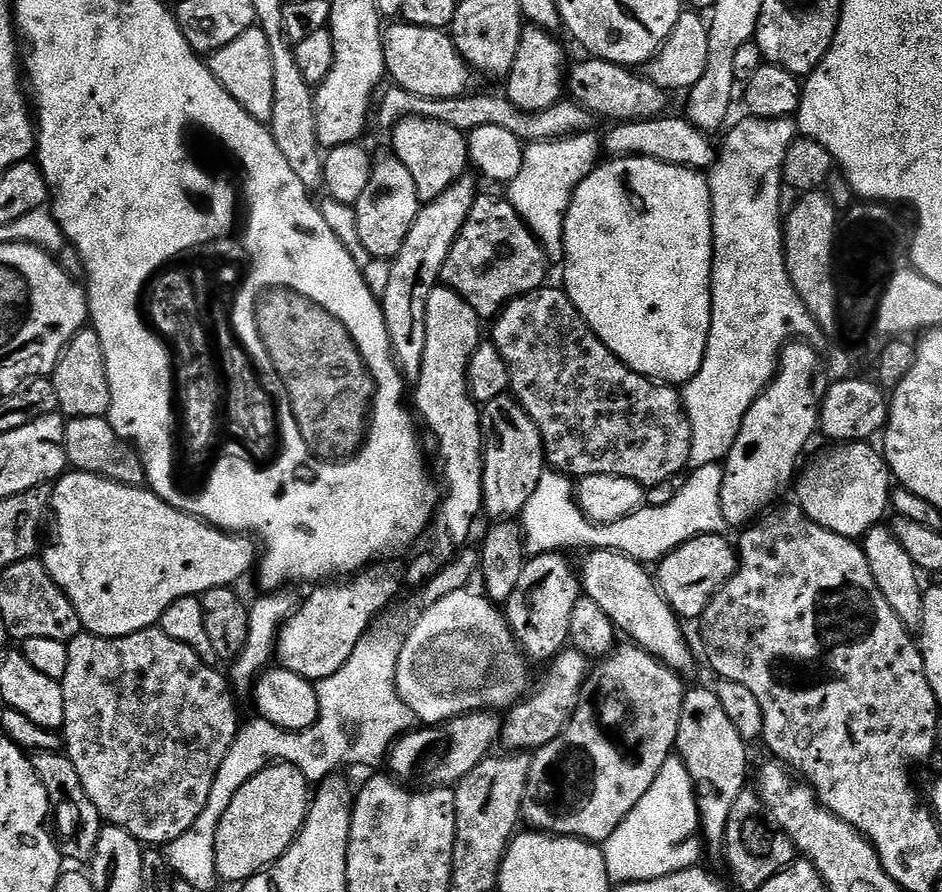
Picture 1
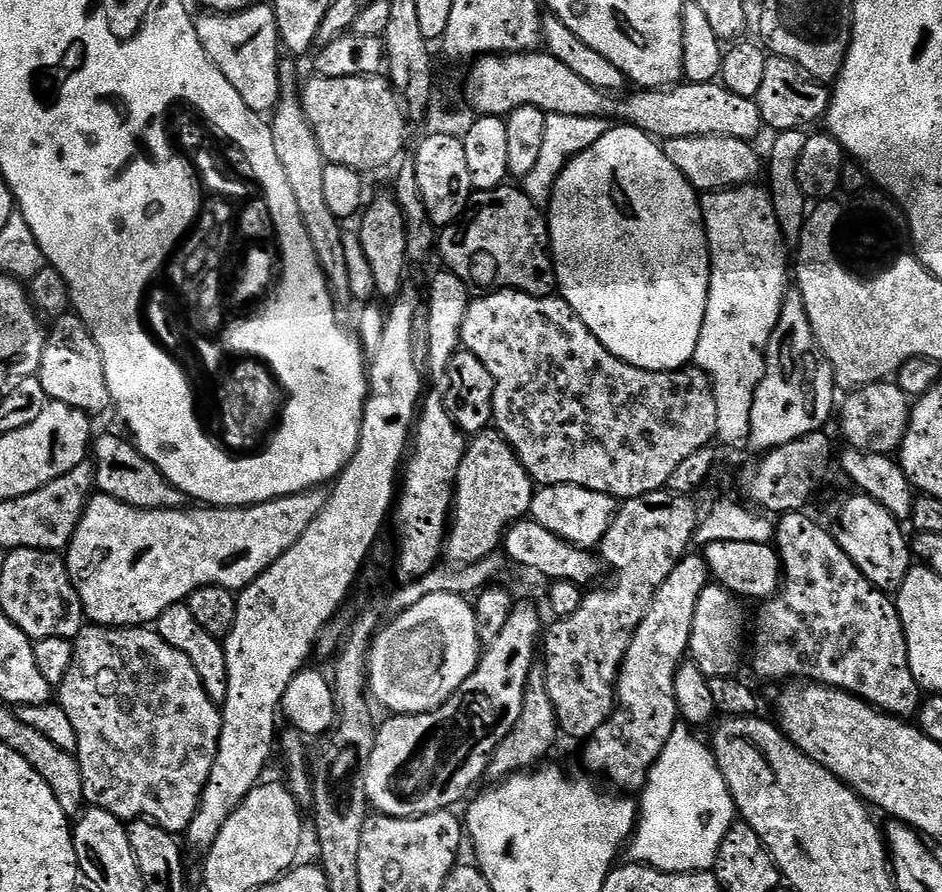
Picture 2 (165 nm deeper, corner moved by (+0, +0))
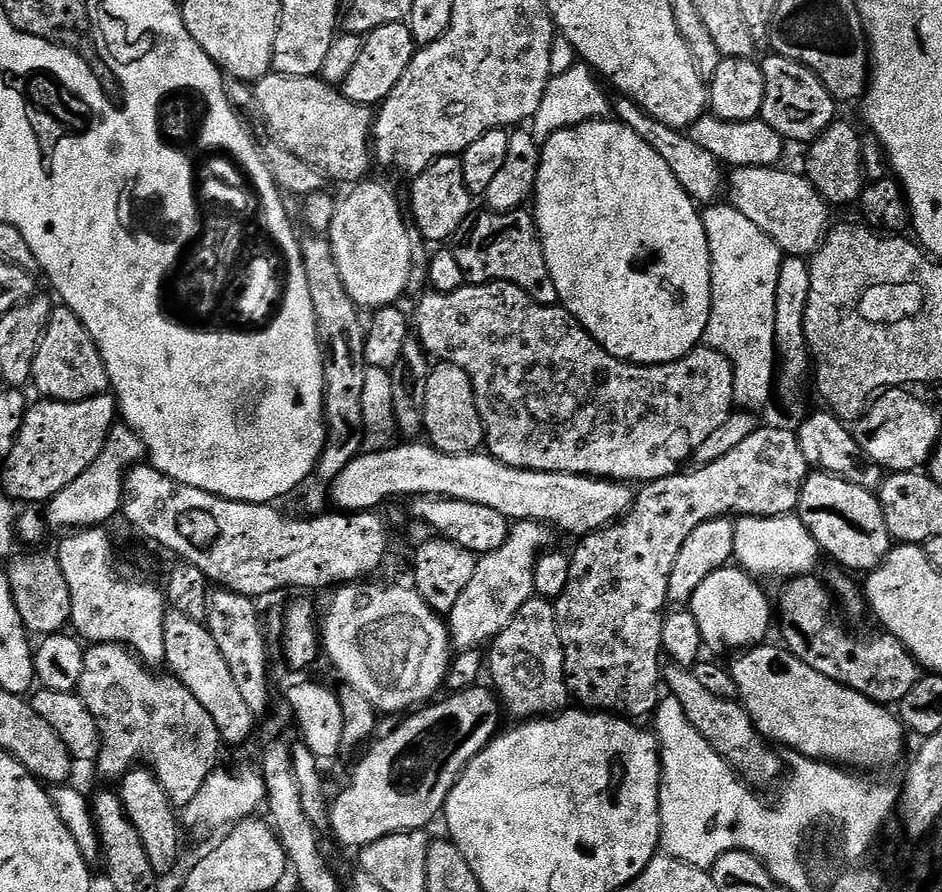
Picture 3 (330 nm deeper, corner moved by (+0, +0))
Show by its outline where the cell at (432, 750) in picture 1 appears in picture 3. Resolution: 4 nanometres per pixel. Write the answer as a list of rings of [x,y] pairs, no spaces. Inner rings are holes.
[[[477,686],[465,692],[445,695],[441,704],[432,702],[405,715],[405,720],[393,732],[386,733],[361,758],[360,765],[352,772],[348,789],[330,804],[330,832],[336,835],[342,847],[359,850],[395,832],[419,832],[427,829],[427,824],[443,813],[450,790],[454,790],[458,778],[464,773],[464,767],[493,740],[501,727],[501,701],[495,691],[485,688]]]

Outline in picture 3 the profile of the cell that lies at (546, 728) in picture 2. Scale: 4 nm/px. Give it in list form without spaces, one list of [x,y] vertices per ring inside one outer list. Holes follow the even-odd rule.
[[[543,598],[528,600],[510,618],[486,652],[486,672],[492,675],[491,687],[503,707],[517,721],[551,718],[569,707],[570,697],[564,677],[562,638],[558,638],[556,610],[553,601]]]

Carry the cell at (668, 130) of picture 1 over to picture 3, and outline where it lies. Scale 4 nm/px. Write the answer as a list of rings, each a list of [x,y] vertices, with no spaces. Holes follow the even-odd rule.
[[[784,166],[734,168],[730,172],[730,192],[731,188],[732,207],[746,214],[746,218],[750,218],[758,230],[765,232],[781,252],[789,256],[811,257],[828,235],[830,206],[821,198],[818,190],[814,190],[807,175],[787,172]]]

